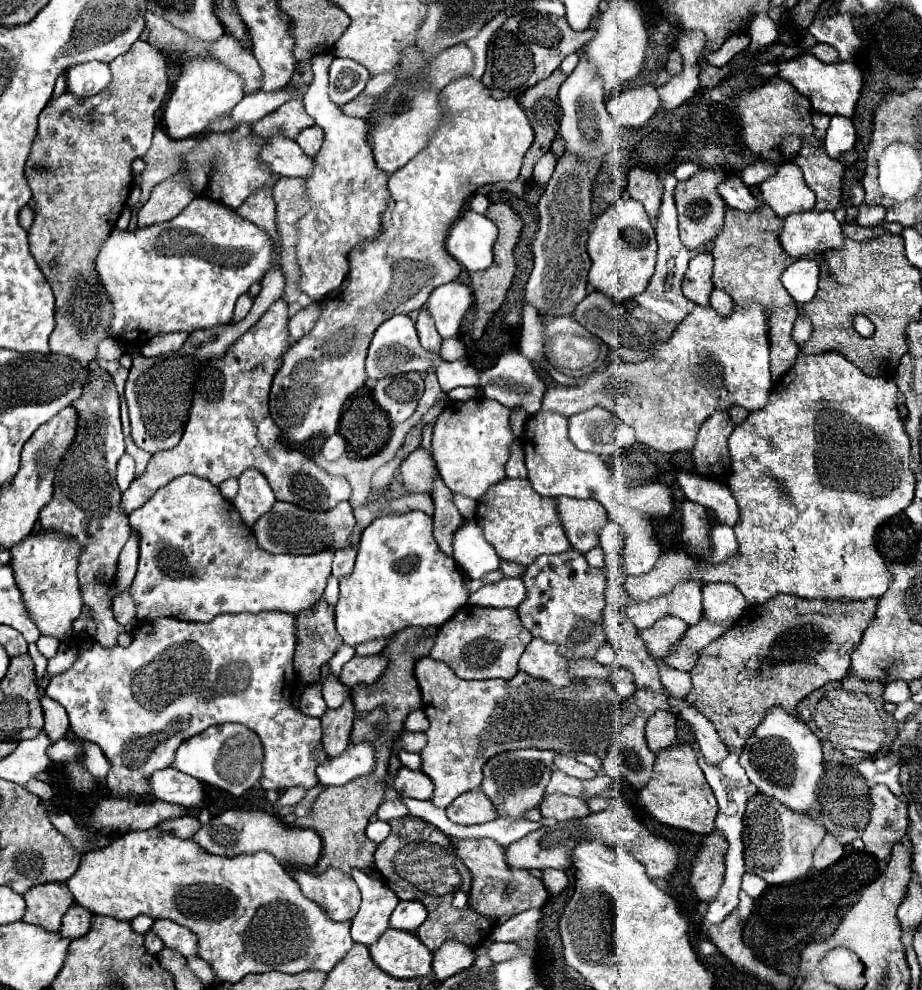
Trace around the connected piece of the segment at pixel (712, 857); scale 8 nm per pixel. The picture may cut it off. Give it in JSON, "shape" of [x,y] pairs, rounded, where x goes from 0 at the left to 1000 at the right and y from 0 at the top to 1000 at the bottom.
{"shape":[[[772,840],[764,846],[764,855],[755,865],[751,875],[748,893],[759,909],[770,911],[777,907],[783,891],[785,891],[785,861],[790,853],[781,840]]]}

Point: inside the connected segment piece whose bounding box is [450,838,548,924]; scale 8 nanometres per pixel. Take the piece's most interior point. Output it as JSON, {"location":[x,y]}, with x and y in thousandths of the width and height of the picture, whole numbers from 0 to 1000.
{"location":[540,901]}

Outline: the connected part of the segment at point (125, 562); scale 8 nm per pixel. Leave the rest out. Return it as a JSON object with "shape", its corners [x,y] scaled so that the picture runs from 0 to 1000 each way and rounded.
{"shape":[[[143,535],[137,552],[132,554],[130,558],[130,566],[128,566],[128,580],[126,580],[126,600],[132,598],[132,596],[139,596],[145,582],[148,582],[148,574],[150,574],[150,562],[152,562],[152,556],[150,556],[150,547],[152,547],[152,541],[148,535]]]}

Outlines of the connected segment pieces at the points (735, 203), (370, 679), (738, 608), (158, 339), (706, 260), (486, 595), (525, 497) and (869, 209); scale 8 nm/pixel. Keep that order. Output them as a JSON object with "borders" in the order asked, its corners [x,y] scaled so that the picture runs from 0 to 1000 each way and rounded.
{"borders":[[[[790,178],[783,186],[781,186],[781,198],[785,200],[785,204],[803,214],[818,214],[826,208],[826,204],[822,200],[818,200],[813,196],[813,192],[807,188],[807,184],[803,182],[803,178]]],[[[416,661],[384,663],[380,669],[373,671],[369,679],[369,689],[380,697],[384,697],[390,691],[406,693],[419,675],[421,675],[421,665]]],[[[794,590],[764,592],[764,624],[772,628],[800,626],[809,616],[809,606]]],[[[187,335],[187,337],[174,337],[174,339],[165,339],[156,349],[154,349],[154,358],[156,360],[174,360],[174,358],[182,358],[182,356],[193,356],[197,352],[202,343],[200,335]]],[[[759,255],[755,257],[744,273],[744,279],[740,283],[740,295],[744,301],[751,305],[766,309],[770,303],[770,295],[774,293],[772,287],[772,269],[774,261],[770,255]]],[[[547,584],[536,590],[523,592],[508,606],[512,612],[531,612],[531,614],[562,614],[570,604],[570,594],[566,584]]],[[[544,485],[534,491],[521,505],[516,515],[516,529],[525,535],[527,545],[538,554],[544,566],[575,572],[588,560],[610,560],[618,556],[618,547],[610,535],[603,517],[603,505],[590,503],[577,495],[573,485]]],[[[935,206],[931,208],[933,216],[928,220],[928,224],[933,228],[953,228],[960,223],[961,210],[958,208],[941,208],[941,206]]]]}

